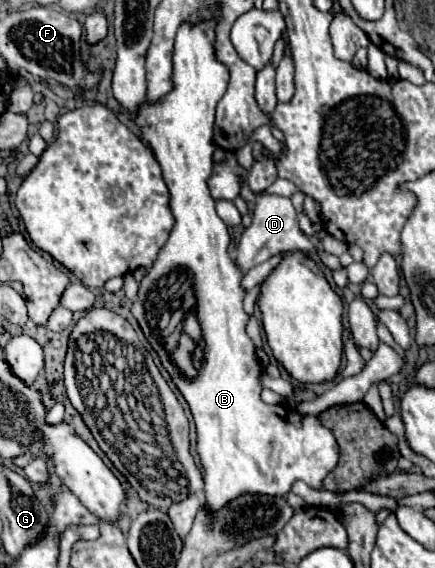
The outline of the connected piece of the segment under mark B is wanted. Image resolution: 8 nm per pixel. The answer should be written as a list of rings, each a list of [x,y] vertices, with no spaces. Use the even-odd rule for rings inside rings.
[[[216,19],[198,23],[184,21],[180,25],[172,59],[172,91],[158,101],[144,101],[132,119],[142,141],[148,143],[156,161],[160,163],[164,181],[170,189],[174,227],[160,255],[174,255],[176,261],[188,263],[186,267],[154,265],[140,283],[132,313],[194,415],[198,431],[198,455],[204,467],[206,507],[210,511],[224,507],[242,493],[286,495],[296,479],[302,479],[312,489],[322,489],[322,481],[336,467],[340,457],[336,437],[320,423],[318,415],[306,415],[300,411],[298,415],[292,415],[288,409],[266,405],[260,399],[262,367],[256,361],[254,343],[244,331],[248,321],[248,315],[242,309],[244,291],[240,287],[244,273],[228,255],[228,227],[216,215],[214,199],[208,191],[208,179],[214,165],[212,155],[216,151],[212,141],[216,103],[222,99],[230,77],[228,67],[216,59],[214,27]],[[176,271],[188,271],[192,275],[196,317],[202,327],[204,359],[198,375],[192,379],[186,379],[170,361],[168,351],[158,341],[156,331],[148,325],[144,309],[150,289],[160,279]]]

